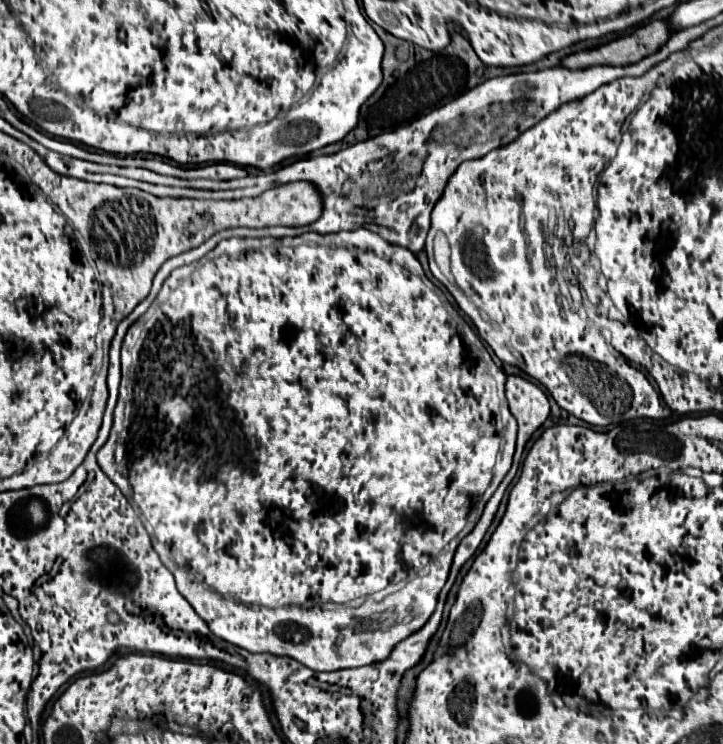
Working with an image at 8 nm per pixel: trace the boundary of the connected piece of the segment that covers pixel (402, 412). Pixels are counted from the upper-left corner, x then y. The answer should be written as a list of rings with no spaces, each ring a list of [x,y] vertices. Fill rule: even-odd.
[[[360,228],[354,232],[326,234],[326,238],[334,238],[334,242],[298,242],[298,246],[294,246],[294,238],[284,238],[284,240],[278,240],[278,238],[230,238],[230,240],[222,240],[214,250],[210,250],[198,262],[178,268],[168,278],[158,300],[154,300],[150,310],[144,314],[146,322],[144,322],[140,340],[136,342],[136,346],[130,352],[122,352],[122,382],[120,382],[118,398],[134,398],[134,402],[130,402],[130,406],[126,406],[126,446],[122,446],[122,432],[118,433],[118,440],[110,440],[110,438],[114,438],[114,433],[111,432],[104,448],[100,448],[96,454],[98,466],[122,490],[122,494],[134,508],[134,512],[138,514],[138,518],[148,532],[152,547],[161,561],[168,566],[168,570],[174,574],[178,592],[190,602],[190,606],[210,626],[210,630],[218,638],[232,642],[234,646],[240,646],[254,654],[268,652],[274,656],[296,658],[300,664],[304,664],[306,668],[310,668],[314,672],[336,672],[336,670],[344,670],[344,668],[360,668],[360,666],[368,666],[368,664],[386,660],[398,642],[402,642],[404,638],[408,638],[410,634],[414,634],[428,622],[428,618],[432,616],[434,606],[438,602],[438,594],[447,581],[456,548],[474,528],[478,518],[482,516],[486,502],[490,500],[490,496],[494,494],[494,490],[498,488],[498,484],[502,482],[502,478],[506,476],[506,472],[512,466],[518,431],[516,419],[508,412],[508,402],[506,402],[504,394],[507,375],[493,362],[486,346],[482,344],[482,340],[476,336],[472,326],[458,314],[458,310],[446,300],[444,292],[424,276],[424,270],[422,270],[420,262],[416,260],[416,256],[406,248],[388,244],[382,236],[378,236],[366,228]]]

